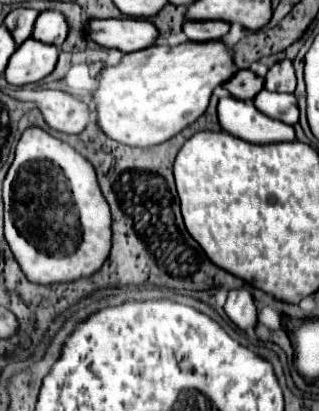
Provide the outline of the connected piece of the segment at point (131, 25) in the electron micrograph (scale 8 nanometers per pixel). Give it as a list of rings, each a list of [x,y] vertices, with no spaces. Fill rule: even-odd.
[[[91,19],[85,23],[85,39],[123,53],[145,49],[155,37],[155,25],[145,19]]]

